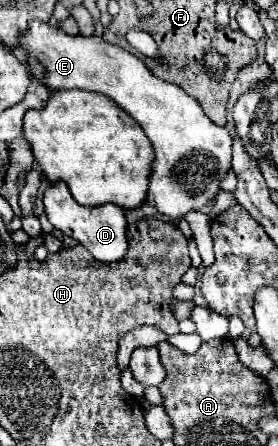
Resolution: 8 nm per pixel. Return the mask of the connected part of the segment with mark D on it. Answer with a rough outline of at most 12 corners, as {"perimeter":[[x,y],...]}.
{"perimeter":[[66,183],[44,191],[54,229],[98,261],[126,255],[126,217],[118,205],[84,207]]}

